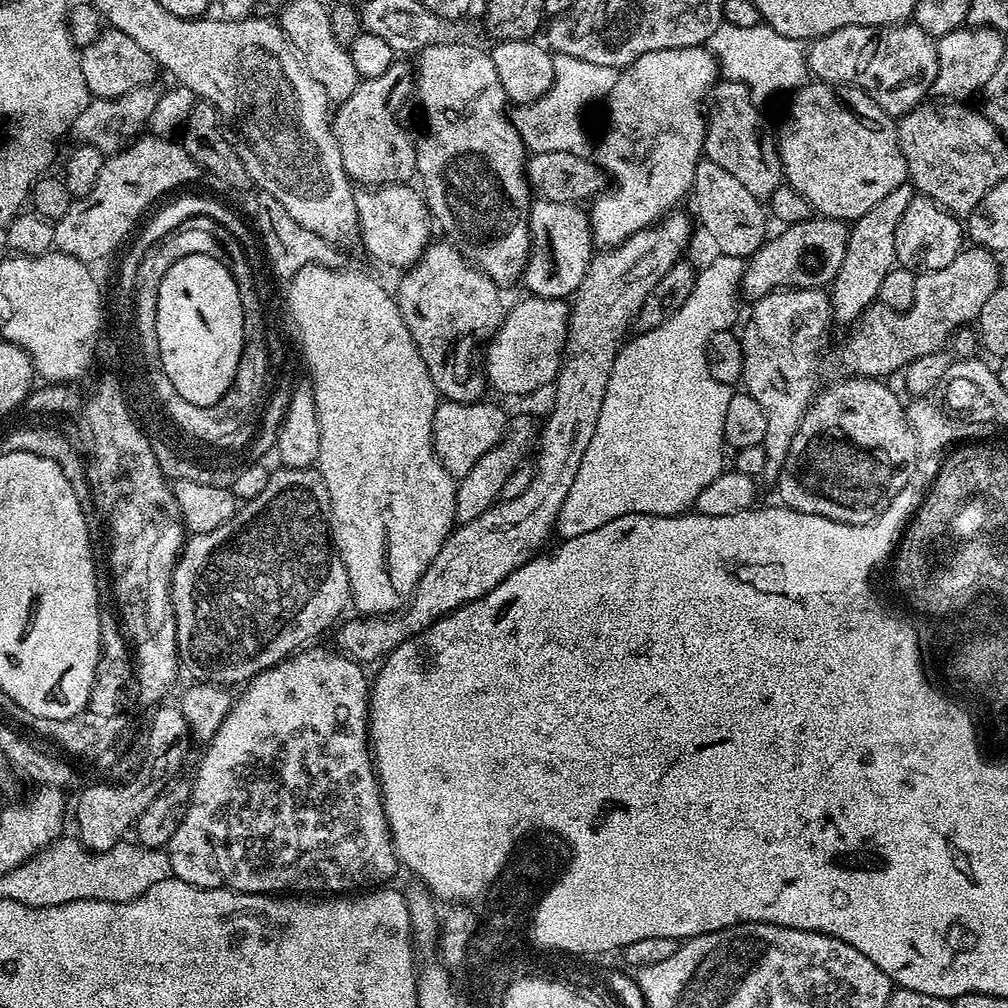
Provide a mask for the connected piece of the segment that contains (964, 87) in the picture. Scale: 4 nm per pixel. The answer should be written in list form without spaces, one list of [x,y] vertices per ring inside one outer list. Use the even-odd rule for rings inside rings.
[[[987,26],[962,27],[936,40],[938,74],[932,83],[932,92],[948,102],[960,102],[971,92],[979,93],[990,82],[990,74],[998,70],[1002,54],[1006,51],[1005,37],[995,28]]]

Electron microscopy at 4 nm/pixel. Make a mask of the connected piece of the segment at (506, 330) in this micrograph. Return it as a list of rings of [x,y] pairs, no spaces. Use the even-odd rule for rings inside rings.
[[[531,294],[525,297],[505,311],[502,326],[492,335],[482,356],[489,385],[504,396],[528,396],[543,384],[551,385],[568,347],[569,305],[564,300]]]

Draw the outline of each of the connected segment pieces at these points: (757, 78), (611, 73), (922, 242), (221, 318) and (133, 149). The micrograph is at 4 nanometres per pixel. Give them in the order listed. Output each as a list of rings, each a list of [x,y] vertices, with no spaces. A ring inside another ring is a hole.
[[[723,23],[718,30],[714,30],[706,48],[716,57],[719,71],[727,79],[747,84],[753,96],[761,101],[768,100],[779,92],[791,93],[801,87],[802,82],[807,81],[810,76],[810,69],[806,63],[805,45],[778,34],[768,26],[753,28],[749,31],[746,28],[735,28]]]
[[[570,54],[553,55],[552,61],[554,82],[550,90],[534,102],[513,107],[510,119],[529,153],[565,152],[583,156],[589,151],[584,111],[595,100],[603,101],[610,94],[618,72],[610,66],[596,66],[594,62],[584,62],[582,58],[570,58]]]
[[[916,194],[913,195],[910,206],[906,206],[902,222],[898,222],[898,230],[894,234],[894,250],[899,267],[922,273],[950,266],[950,262],[954,262],[956,255],[961,252],[965,240],[965,229],[957,217],[928,196]]]
[[[186,254],[186,258],[178,258],[178,262],[166,270],[158,286],[157,342],[162,370],[182,398],[199,404],[216,401],[220,393],[226,394],[233,388],[235,370],[242,358],[243,318],[238,286],[229,265],[218,257],[216,254]]]
[[[151,134],[139,137],[111,155],[99,172],[94,190],[73,199],[66,214],[55,221],[52,229],[55,251],[85,262],[106,259],[120,243],[119,248],[133,235],[132,226],[163,192],[188,184],[201,174],[200,167],[179,141]]]

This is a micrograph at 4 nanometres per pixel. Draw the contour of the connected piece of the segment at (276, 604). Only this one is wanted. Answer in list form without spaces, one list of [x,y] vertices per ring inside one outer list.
[[[283,466],[277,467],[278,470],[273,469],[268,476],[265,489],[262,490],[261,494],[255,496],[254,499],[245,501],[238,509],[237,513],[222,526],[216,527],[214,531],[210,532],[198,532],[193,533],[186,541],[181,551],[180,559],[177,560],[176,568],[172,573],[172,605],[175,607],[175,618],[176,618],[176,637],[178,638],[180,661],[185,673],[187,672],[192,676],[190,677],[197,683],[206,684],[217,684],[220,687],[232,688],[234,684],[240,684],[246,680],[251,681],[255,679],[255,676],[260,672],[264,672],[268,668],[272,668],[274,665],[285,660],[292,653],[295,653],[298,649],[301,649],[304,645],[307,645],[310,639],[316,637],[322,633],[326,628],[333,627],[332,622],[345,610],[346,606],[349,607],[351,603],[351,588],[349,586],[349,575],[346,574],[345,564],[342,563],[339,556],[339,552],[336,551],[335,545],[331,540],[331,519],[332,519],[332,503],[330,502],[329,496],[324,496],[326,491],[325,480],[322,478],[319,469],[315,467],[310,468],[285,468]]]

